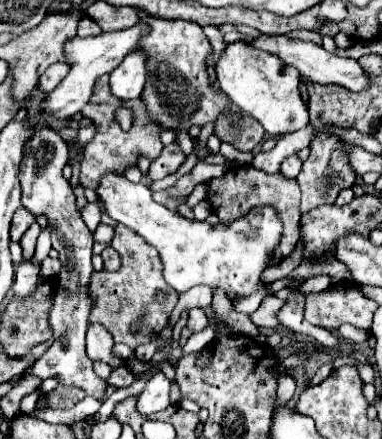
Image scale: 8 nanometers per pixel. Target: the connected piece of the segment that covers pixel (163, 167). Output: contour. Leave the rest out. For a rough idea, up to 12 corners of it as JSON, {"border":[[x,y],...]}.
{"border":[[179,144],[165,146],[147,176],[155,182],[183,164]]}

